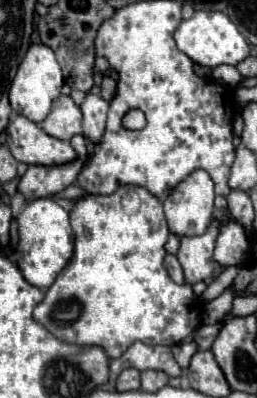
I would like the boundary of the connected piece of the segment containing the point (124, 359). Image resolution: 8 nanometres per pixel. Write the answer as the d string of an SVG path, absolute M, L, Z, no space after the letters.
M135 342L121 358L111 360L113 374L119 374L125 368L137 368L137 370L153 368L163 370L167 376L181 376L181 368L173 360L169 346L149 346L143 342Z

